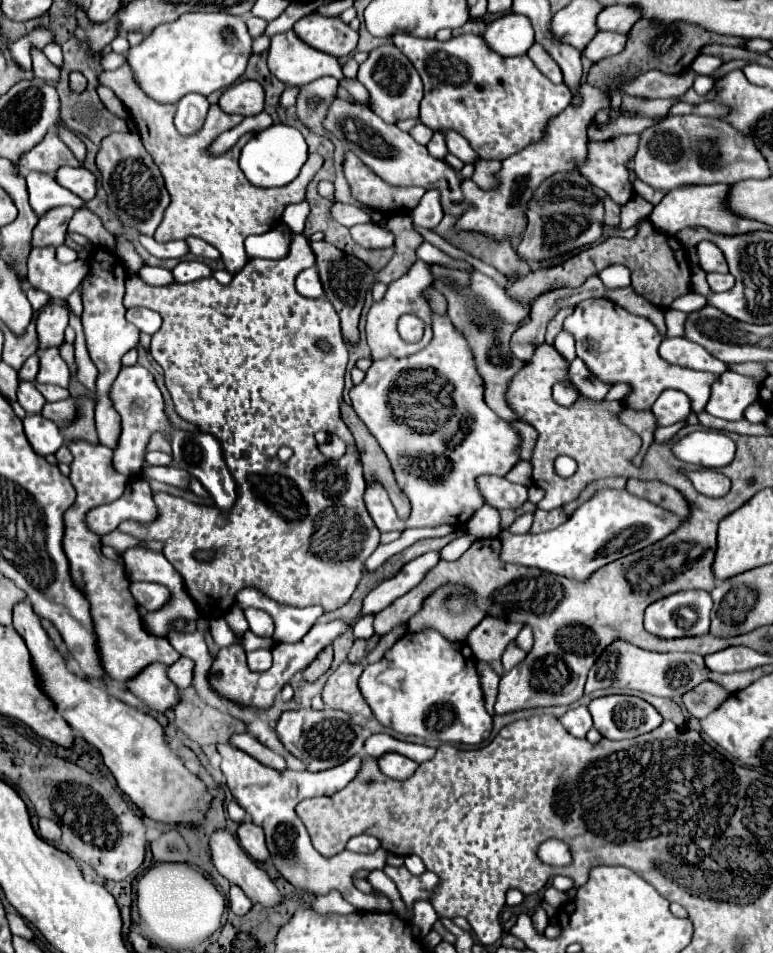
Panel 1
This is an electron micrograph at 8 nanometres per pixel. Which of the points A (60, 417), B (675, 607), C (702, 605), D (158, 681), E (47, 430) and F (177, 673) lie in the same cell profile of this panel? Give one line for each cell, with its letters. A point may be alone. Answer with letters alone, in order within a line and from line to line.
A
B C
D
E
F

